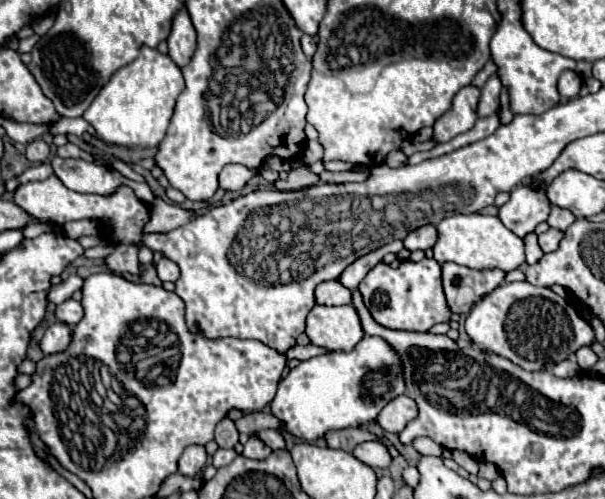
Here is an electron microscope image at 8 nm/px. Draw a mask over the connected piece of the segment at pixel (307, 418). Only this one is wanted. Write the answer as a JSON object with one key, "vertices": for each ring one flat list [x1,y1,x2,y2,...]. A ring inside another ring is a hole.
{"vertices":[[365,335,357,347,349,353,325,353,307,361,299,361,297,367,289,369,287,377,279,381,277,393,271,401,271,413,281,421,279,431,291,433,293,437,305,441,323,439,327,431,345,429,345,427,363,427,371,421,377,421,381,409,405,393,405,379,403,379,403,361,399,353,381,337]]}

